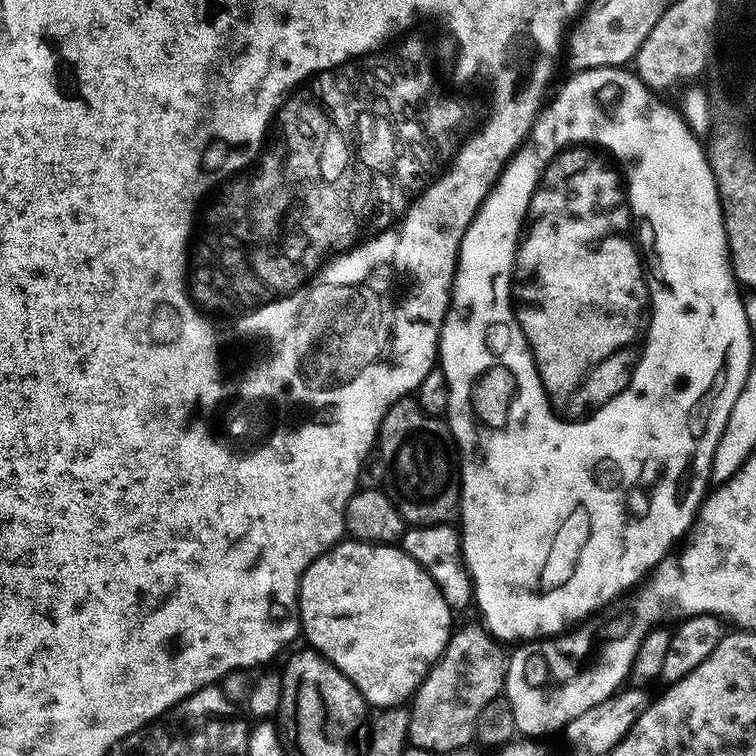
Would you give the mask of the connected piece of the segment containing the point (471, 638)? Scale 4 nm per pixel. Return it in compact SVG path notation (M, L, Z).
M468 624L465 628L457 627L453 631L443 656L436 661L426 679L416 689L416 695L410 702L412 717L408 727L408 743L411 747L421 748L429 754L454 754L459 748L469 747L476 740L478 714L482 714L486 702L497 699L503 693L506 652L503 652L500 649L503 647L489 636L487 628L476 624Z

